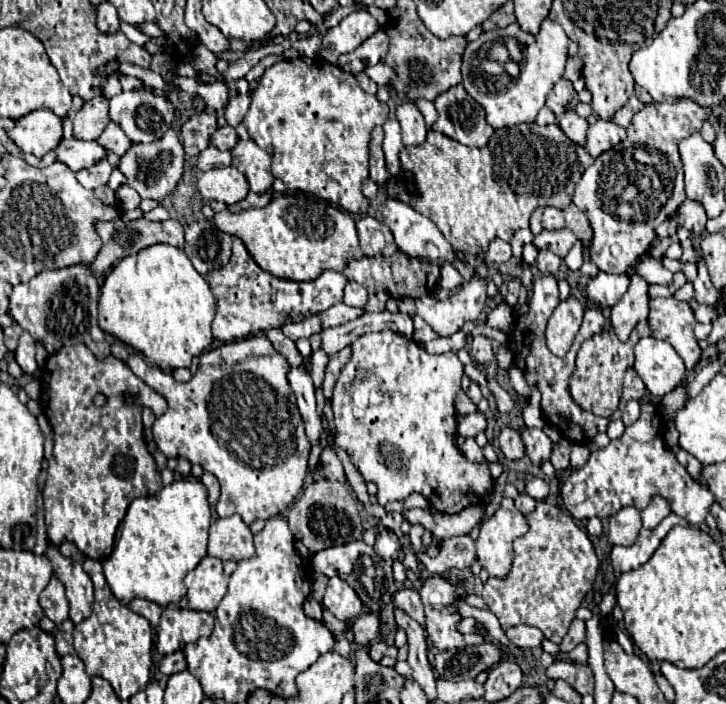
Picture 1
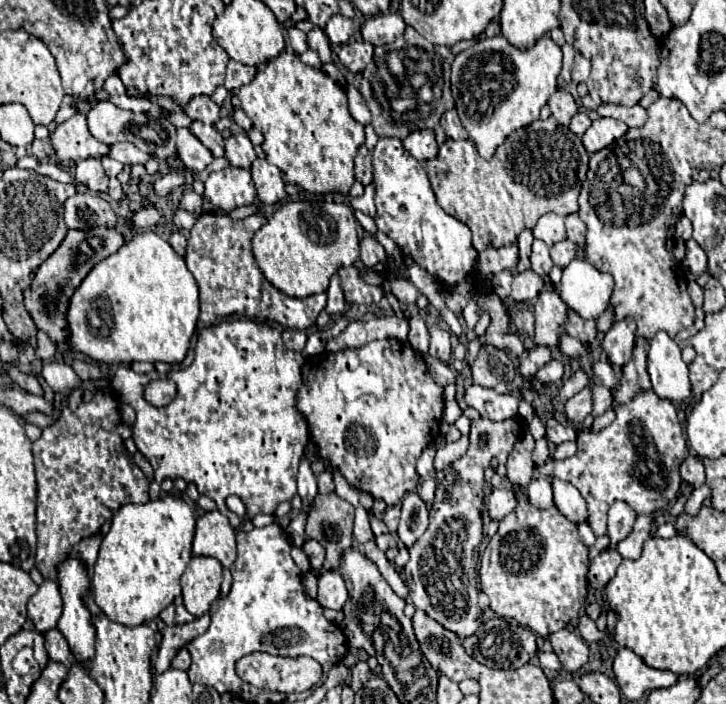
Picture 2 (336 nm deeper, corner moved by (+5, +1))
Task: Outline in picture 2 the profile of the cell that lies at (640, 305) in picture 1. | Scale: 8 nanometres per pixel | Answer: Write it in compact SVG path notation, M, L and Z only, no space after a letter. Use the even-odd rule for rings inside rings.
M632 317L614 323L612 329L606 333L602 341L602 349L606 351L612 365L622 367L626 365L626 361L630 361L634 349L634 333L636 333L636 323Z

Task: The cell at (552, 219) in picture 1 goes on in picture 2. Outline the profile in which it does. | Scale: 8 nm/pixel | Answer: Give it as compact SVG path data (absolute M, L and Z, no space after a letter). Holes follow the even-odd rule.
M546 213L538 219L532 233L536 239L542 239L546 245L554 245L558 241L564 241L566 239L564 217L556 215L556 213Z

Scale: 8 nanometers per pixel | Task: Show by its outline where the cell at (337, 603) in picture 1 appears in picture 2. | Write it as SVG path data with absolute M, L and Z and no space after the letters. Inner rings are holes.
M326 571L318 577L318 597L316 601L326 609L340 611L348 599L346 583L338 571Z

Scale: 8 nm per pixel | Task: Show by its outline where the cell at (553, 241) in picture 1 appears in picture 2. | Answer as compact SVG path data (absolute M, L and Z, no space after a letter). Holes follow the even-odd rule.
M570 239L554 243L550 247L550 257L552 257L556 267L566 267L576 257L576 245Z

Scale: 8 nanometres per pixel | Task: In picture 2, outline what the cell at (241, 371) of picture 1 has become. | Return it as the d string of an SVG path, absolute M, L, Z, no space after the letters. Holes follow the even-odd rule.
M236 319L236 321L222 321L218 325L210 325L206 329L202 329L198 333L198 343L196 343L196 357L194 357L194 363L188 367L188 369L182 369L182 371L170 371L168 377L176 383L176 397L170 401L170 405L166 407L154 407L150 405L146 399L142 399L142 387L146 387L154 377L156 373L146 373L146 375L140 375L140 373L134 373L128 365L120 365L118 371L114 373L112 377L112 387L114 387L114 393L116 397L122 401L122 403L128 403L134 407L136 411L136 423L134 423L134 433L132 433L132 439L138 447L138 451L152 463L154 467L154 473L156 473L156 483L162 483L164 479L178 479L182 477L186 483L194 483L198 487L198 491L202 495L208 495L216 501L218 505L218 511L222 515L226 515L230 519L230 525L234 529L238 529L238 525L242 523L242 519L232 513L228 507L226 507L226 497L228 495L236 495L242 499L242 503L246 505L246 517L252 519L254 515L258 513L268 513L272 515L274 509L278 507L278 503L282 501L290 501L294 495L296 495L296 473L298 473L298 465L300 465L300 459L304 457L304 451L306 451L306 445L308 445L308 429L306 429L306 421L304 417L296 411L296 393L298 393L298 387L302 383L302 375L300 375L300 369L302 369L302 363L304 363L304 357L296 351L290 351L284 347L282 343L282 337L280 337L280 331L270 327L268 323L262 323L262 321L252 321L252 319Z

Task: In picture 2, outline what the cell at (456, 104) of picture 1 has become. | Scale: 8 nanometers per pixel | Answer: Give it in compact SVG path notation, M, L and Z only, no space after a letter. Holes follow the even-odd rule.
M456 109L446 111L442 115L442 119L440 119L440 125L444 127L444 131L446 131L446 135L450 139L468 139L468 133L466 133L466 129L462 127L462 123L460 123L460 119L456 115Z

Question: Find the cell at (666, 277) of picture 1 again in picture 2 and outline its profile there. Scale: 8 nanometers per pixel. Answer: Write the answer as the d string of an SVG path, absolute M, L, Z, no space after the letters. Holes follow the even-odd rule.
M574 259L564 267L558 293L580 317L596 319L604 313L612 287L614 279L610 273L600 273L586 259Z

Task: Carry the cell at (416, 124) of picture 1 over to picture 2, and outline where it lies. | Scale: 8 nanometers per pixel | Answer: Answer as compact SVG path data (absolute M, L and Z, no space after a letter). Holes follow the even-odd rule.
M428 129L410 133L402 143L410 151L410 155L418 161L428 161L428 159L434 159L438 155L438 145L436 145L434 133Z

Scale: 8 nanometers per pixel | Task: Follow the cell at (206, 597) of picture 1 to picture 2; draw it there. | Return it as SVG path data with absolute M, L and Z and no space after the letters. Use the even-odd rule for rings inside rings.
M192 557L180 581L184 607L200 617L220 595L222 565L214 557Z

